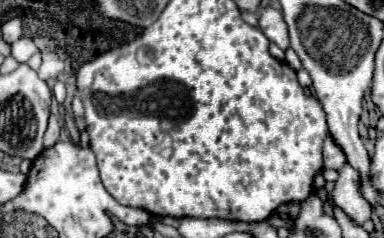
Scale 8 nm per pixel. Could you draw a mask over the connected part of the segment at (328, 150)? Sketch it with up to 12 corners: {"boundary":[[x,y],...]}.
{"boundary":[[331,136],[325,138],[325,168],[339,170],[347,158]]}

